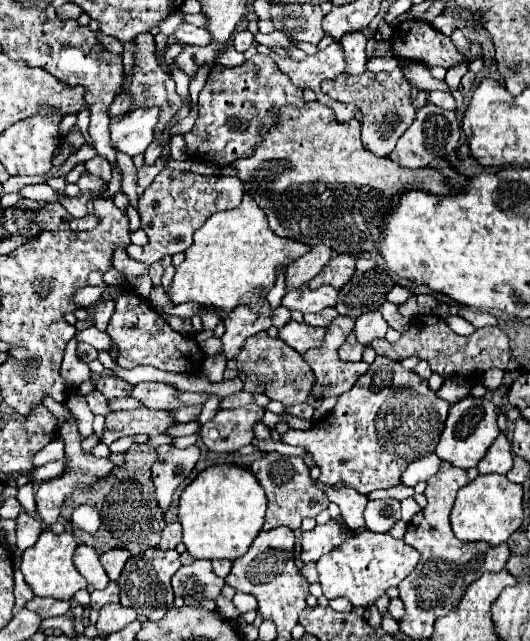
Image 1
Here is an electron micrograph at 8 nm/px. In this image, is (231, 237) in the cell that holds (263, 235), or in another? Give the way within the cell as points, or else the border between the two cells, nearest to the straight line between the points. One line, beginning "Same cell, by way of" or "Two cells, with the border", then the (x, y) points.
Same cell, by way of (247, 235)

